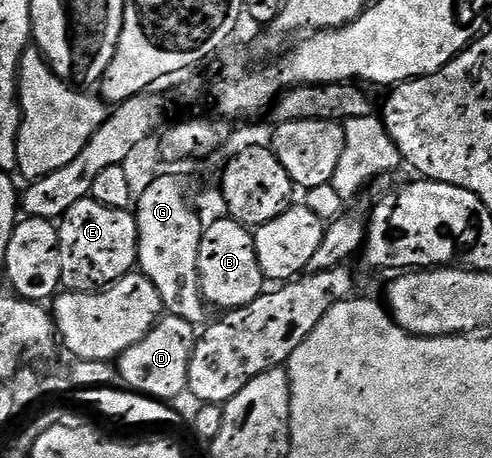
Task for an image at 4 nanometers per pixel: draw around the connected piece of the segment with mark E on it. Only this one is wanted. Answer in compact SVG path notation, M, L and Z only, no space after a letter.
M91 198L82 202L74 202L64 216L59 217L60 261L62 262L61 285L70 292L98 292L111 286L116 280L128 275L137 267L138 226L136 217L127 208L111 208L102 206L102 202Z

